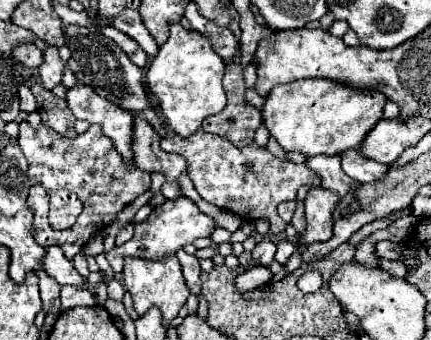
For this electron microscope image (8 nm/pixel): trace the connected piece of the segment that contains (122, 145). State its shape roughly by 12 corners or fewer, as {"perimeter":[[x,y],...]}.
{"perimeter":[[77,82],[67,104],[77,120],[97,122],[135,168],[133,116]]}

